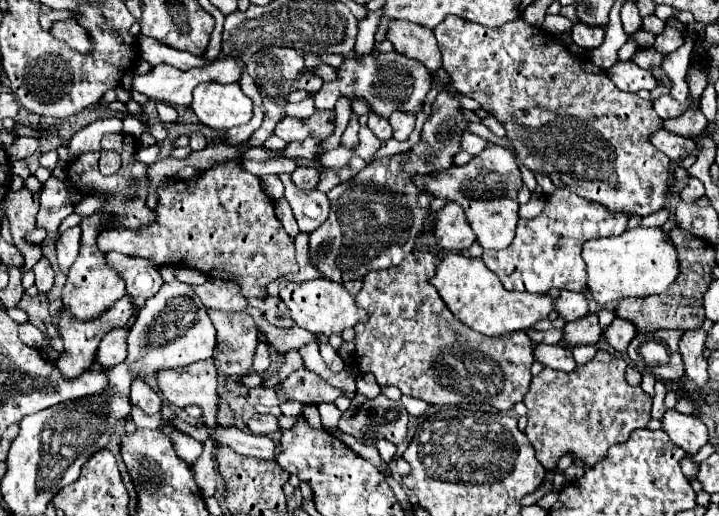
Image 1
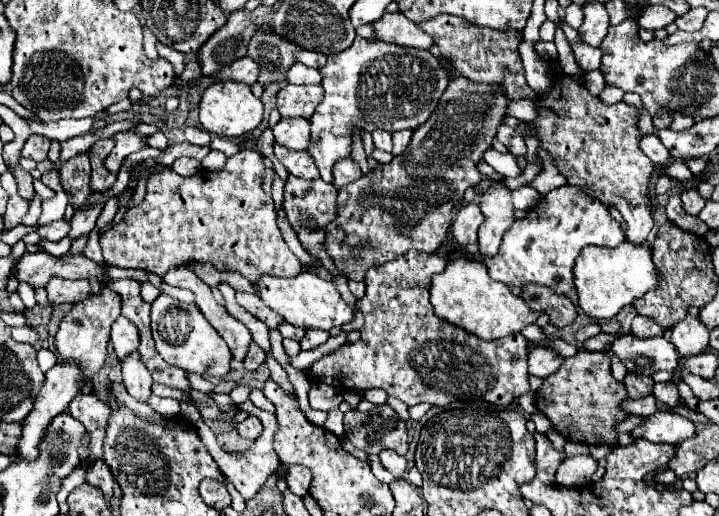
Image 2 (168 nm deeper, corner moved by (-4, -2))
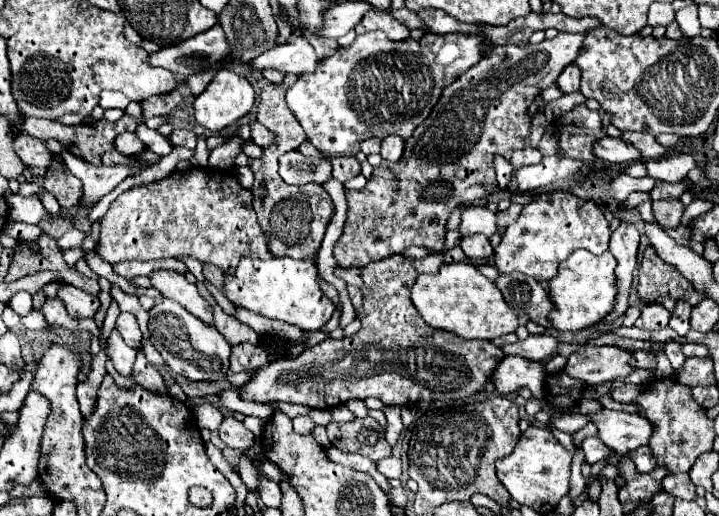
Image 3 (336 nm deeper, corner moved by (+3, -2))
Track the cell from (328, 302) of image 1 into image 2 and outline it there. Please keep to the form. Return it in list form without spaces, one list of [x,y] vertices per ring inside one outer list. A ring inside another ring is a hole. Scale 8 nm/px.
[[[302,271],[298,277],[292,279],[278,279],[264,275],[258,281],[254,281],[252,287],[254,293],[264,301],[264,305],[274,309],[274,313],[278,313],[286,323],[292,323],[302,329],[330,331],[332,327],[340,327],[354,317],[354,309],[348,303],[344,303],[334,283],[328,283],[322,277],[308,271]]]

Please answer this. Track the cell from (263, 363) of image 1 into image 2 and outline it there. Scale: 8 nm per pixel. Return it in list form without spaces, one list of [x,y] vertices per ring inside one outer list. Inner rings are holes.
[[[252,343],[252,345],[248,347],[248,357],[244,357],[244,369],[256,371],[256,369],[264,363],[264,357],[266,357],[264,349],[260,349],[256,343]]]

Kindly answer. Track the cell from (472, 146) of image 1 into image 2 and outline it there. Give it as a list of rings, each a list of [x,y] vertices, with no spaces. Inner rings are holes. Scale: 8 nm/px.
[[[488,149],[484,153],[484,161],[488,165],[492,165],[504,177],[518,177],[518,175],[522,175],[522,167],[518,165],[518,159],[514,155],[510,155],[510,153],[502,155],[502,153],[494,151],[494,149]]]

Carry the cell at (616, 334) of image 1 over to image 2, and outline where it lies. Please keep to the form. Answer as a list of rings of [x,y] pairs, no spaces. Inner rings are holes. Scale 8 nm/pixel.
[[[636,315],[634,321],[632,321],[632,329],[630,329],[636,337],[656,337],[656,335],[668,335],[668,329],[666,327],[660,327],[656,321],[652,321],[650,317],[644,317],[644,315]]]

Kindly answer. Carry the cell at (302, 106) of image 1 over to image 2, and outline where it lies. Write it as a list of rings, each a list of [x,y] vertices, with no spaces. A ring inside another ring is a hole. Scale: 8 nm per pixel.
[[[298,117],[298,119],[280,119],[272,127],[274,141],[278,145],[286,145],[294,151],[304,151],[310,145],[310,121]]]

